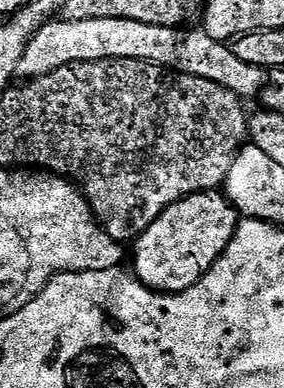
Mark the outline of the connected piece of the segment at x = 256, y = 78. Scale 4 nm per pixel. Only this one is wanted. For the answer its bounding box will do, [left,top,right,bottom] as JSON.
[16,17,265,96]

